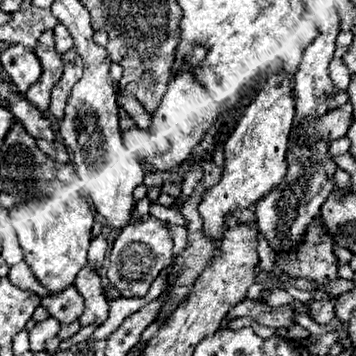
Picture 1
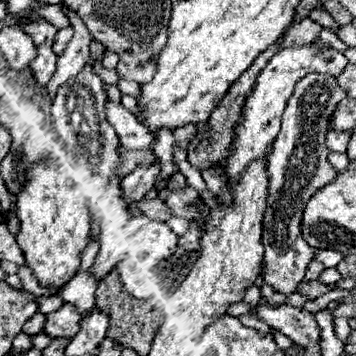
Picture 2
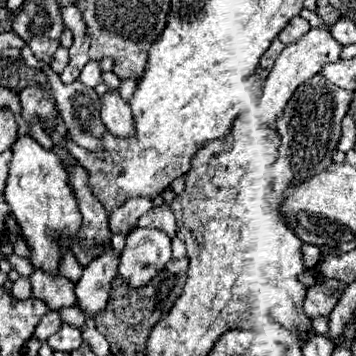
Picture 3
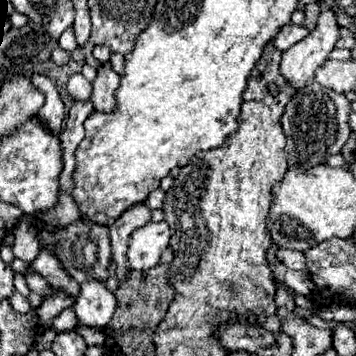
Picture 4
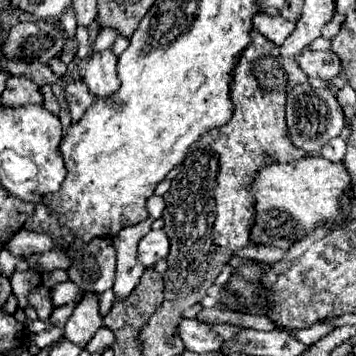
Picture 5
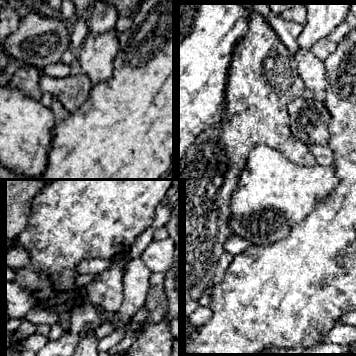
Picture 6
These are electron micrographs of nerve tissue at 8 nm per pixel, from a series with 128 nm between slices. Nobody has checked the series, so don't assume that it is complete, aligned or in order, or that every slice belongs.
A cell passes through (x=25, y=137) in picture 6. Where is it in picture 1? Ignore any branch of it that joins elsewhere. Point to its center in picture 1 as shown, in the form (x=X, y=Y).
(x=54, y=227)

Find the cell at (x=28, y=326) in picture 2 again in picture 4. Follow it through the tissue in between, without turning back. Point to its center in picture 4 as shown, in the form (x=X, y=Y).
(x=67, y=321)

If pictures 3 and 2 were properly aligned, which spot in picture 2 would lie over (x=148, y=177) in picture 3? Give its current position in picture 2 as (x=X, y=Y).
(x=143, y=171)

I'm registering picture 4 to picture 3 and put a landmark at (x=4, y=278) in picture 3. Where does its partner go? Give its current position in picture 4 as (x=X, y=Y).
(x=5, y=272)

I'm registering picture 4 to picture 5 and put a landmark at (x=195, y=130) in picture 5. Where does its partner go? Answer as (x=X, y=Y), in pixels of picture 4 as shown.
(x=196, y=132)

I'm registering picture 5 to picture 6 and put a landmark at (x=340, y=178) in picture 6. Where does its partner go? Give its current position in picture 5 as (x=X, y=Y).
(x=338, y=179)

